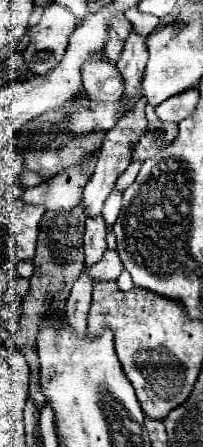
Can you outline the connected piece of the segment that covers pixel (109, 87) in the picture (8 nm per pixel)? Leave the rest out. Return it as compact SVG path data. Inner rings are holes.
M93 55L83 63L83 89L89 97L99 101L117 101L123 91L123 77L115 63L111 63L105 55Z

